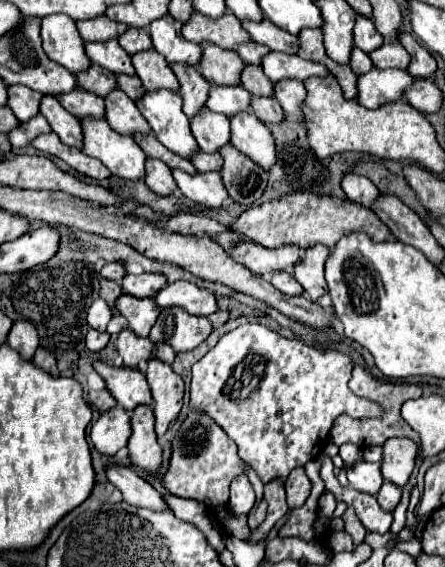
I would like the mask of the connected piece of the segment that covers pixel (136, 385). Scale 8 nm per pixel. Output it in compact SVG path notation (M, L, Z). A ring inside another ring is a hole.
M94 360L94 370L104 378L106 388L112 392L112 396L118 400L120 406L124 406L128 412L132 412L140 404L150 404L152 394L150 386L146 382L146 376L136 368L126 366L110 366L104 360Z

